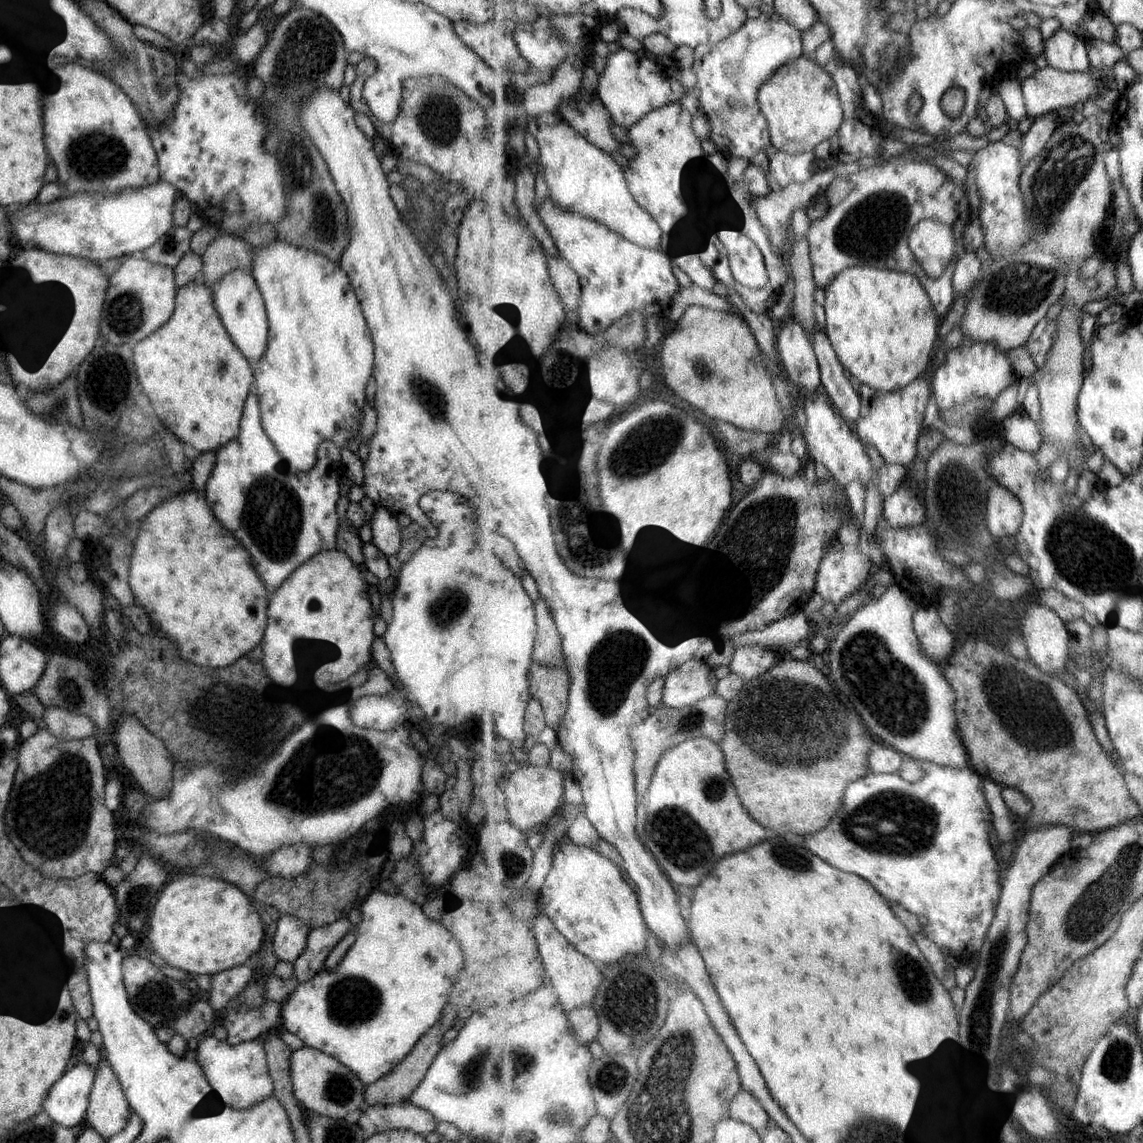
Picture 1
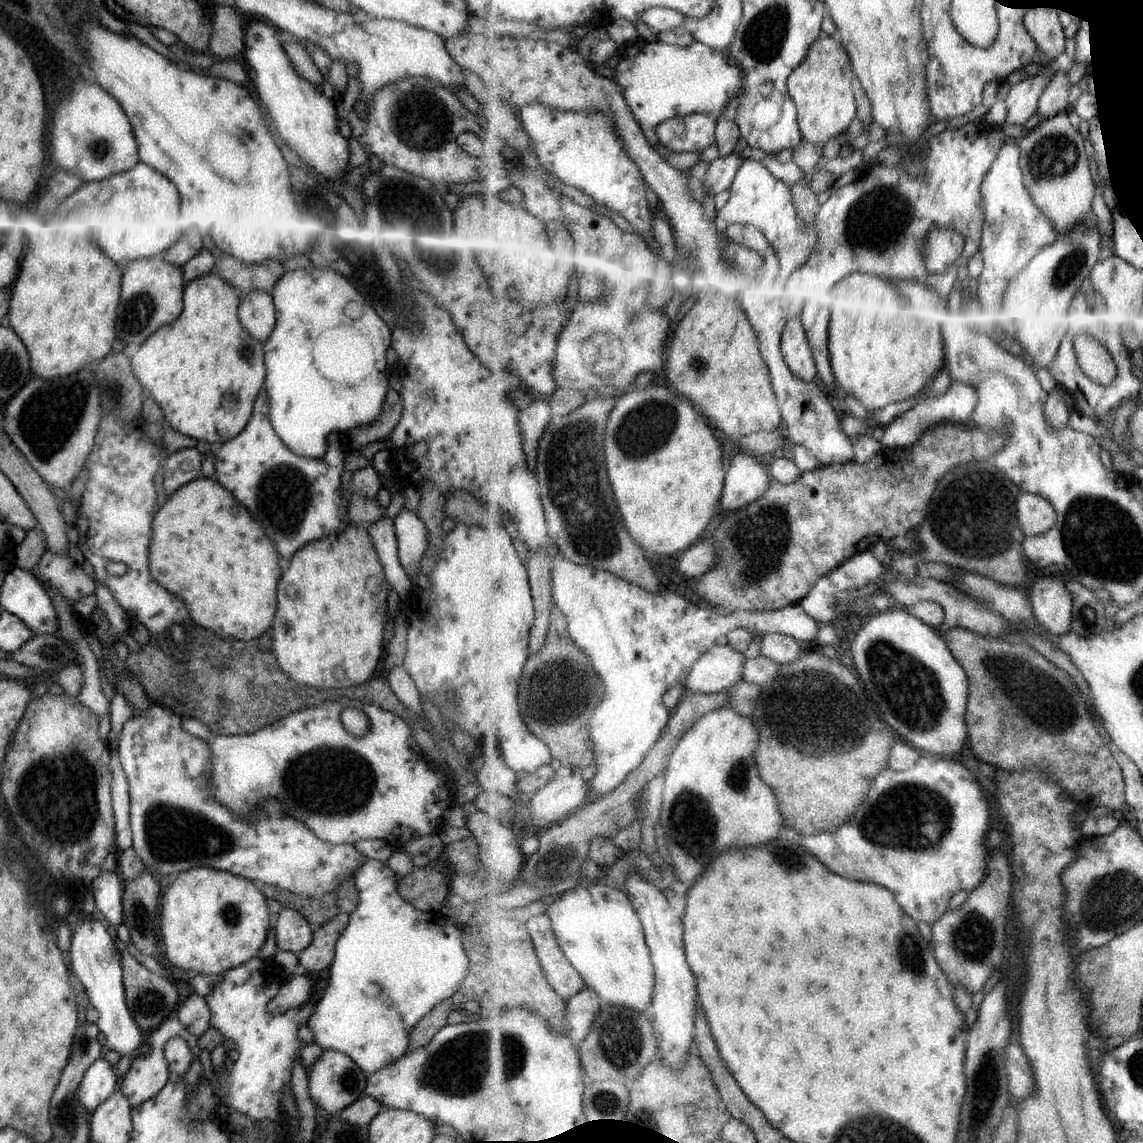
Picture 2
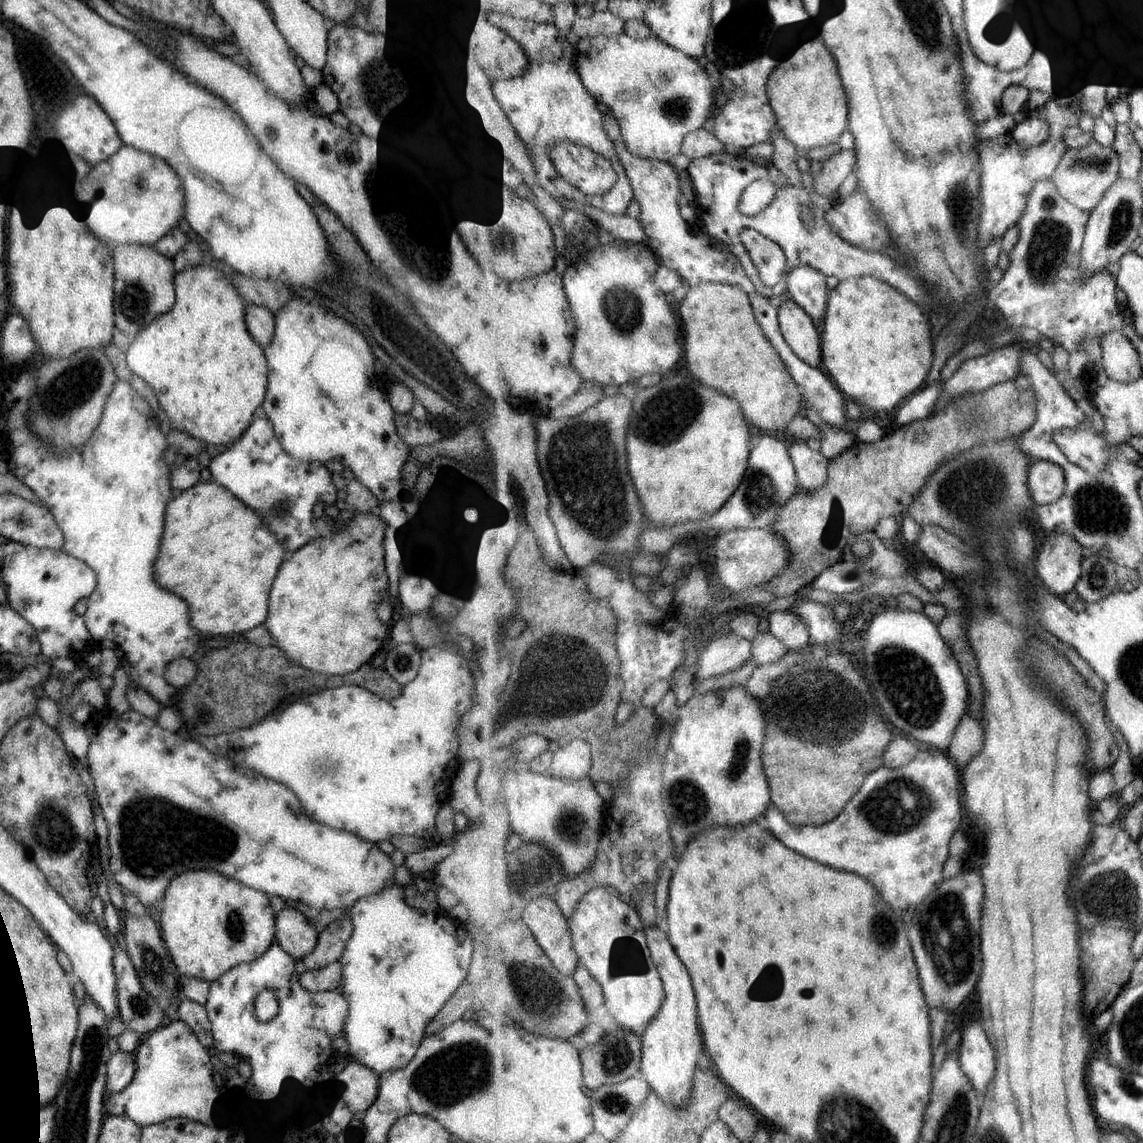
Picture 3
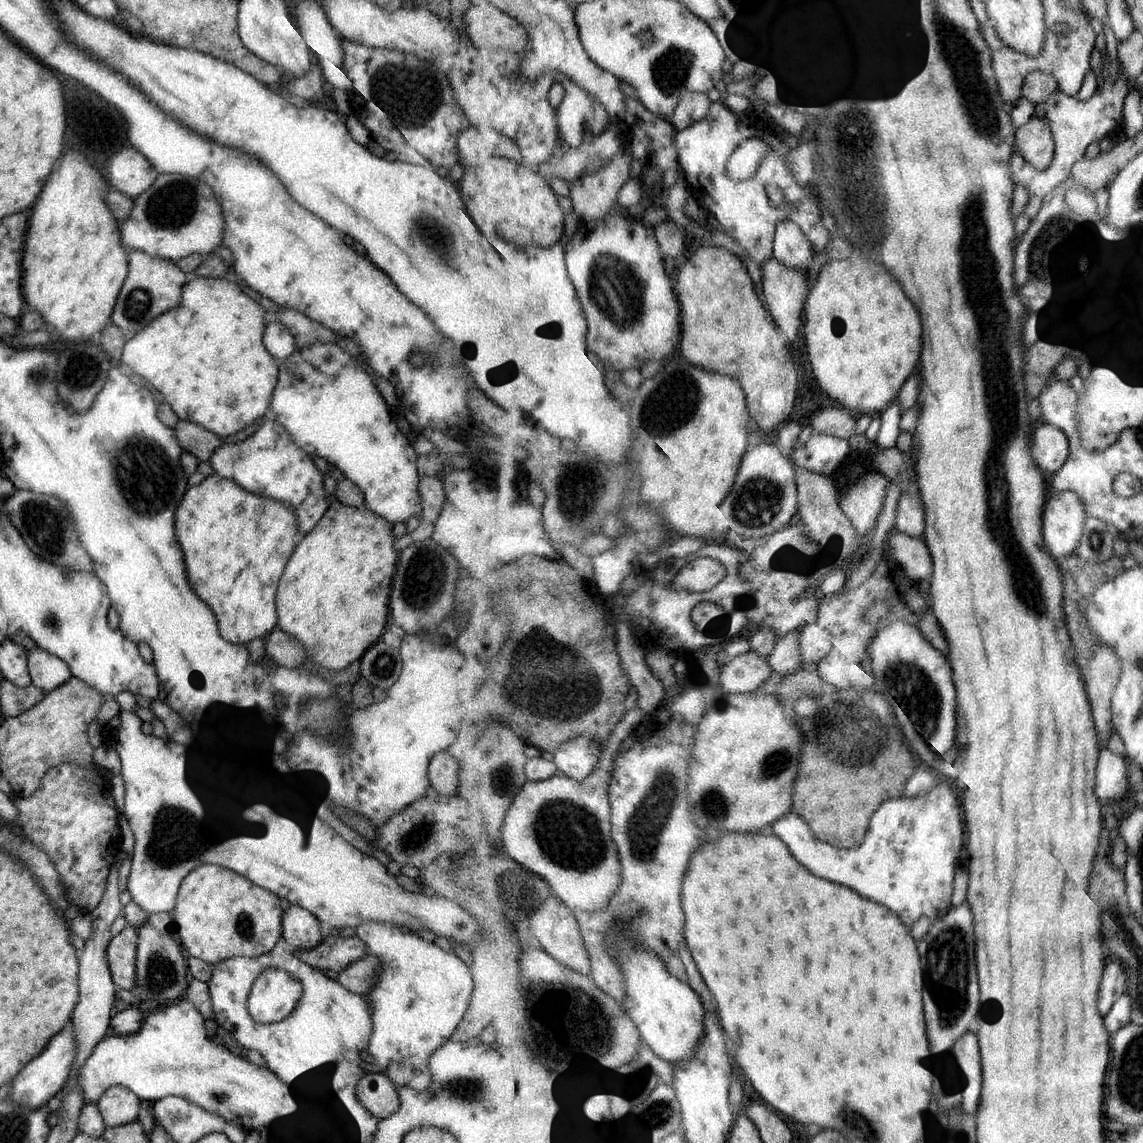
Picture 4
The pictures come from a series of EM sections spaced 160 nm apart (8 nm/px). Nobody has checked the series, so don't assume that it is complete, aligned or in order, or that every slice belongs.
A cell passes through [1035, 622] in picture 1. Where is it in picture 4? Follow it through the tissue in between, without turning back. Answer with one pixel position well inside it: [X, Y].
[1065, 514]

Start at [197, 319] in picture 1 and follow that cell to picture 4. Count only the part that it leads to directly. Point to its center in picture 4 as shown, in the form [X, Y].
[201, 355]

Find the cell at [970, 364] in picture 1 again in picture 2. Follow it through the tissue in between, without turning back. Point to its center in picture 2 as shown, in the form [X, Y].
[960, 404]

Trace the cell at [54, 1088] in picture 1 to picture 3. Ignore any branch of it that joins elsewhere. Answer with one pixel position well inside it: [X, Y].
[120, 1067]

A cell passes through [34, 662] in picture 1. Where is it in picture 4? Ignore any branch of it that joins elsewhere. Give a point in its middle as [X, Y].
[10, 658]

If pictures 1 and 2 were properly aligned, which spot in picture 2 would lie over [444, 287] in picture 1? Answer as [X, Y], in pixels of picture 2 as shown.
[452, 276]

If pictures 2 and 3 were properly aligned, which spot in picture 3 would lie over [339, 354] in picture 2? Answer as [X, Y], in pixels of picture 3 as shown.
[334, 370]

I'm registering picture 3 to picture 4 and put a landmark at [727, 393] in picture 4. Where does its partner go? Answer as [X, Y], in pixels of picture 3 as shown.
[737, 391]

